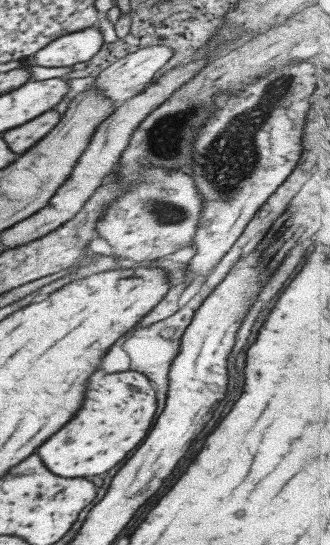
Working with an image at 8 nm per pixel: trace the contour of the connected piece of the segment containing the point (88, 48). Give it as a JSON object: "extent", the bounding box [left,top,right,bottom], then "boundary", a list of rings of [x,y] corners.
{"extent":[31,28,103,66],"boundary":[[[97,28],[86,29],[61,35],[47,43],[32,56],[31,64],[37,66],[71,66],[78,62],[85,62],[100,50],[103,44],[101,32]]]}

